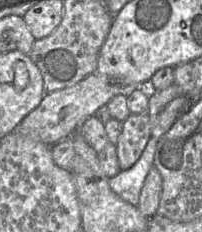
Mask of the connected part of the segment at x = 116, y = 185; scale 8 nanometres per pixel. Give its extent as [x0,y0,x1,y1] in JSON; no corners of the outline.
[109,137,158,206]

